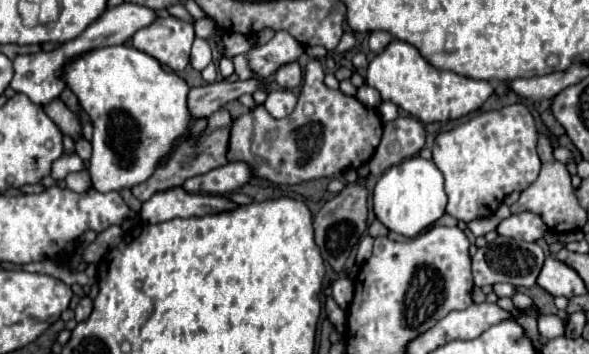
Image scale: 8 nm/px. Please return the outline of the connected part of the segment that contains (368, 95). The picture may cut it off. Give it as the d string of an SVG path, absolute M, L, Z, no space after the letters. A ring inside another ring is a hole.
M361 85L359 89L357 89L357 95L355 95L363 105L367 105L367 107L379 107L379 103L381 103L381 99L379 99L379 93L373 89L373 87L369 87L369 85Z

